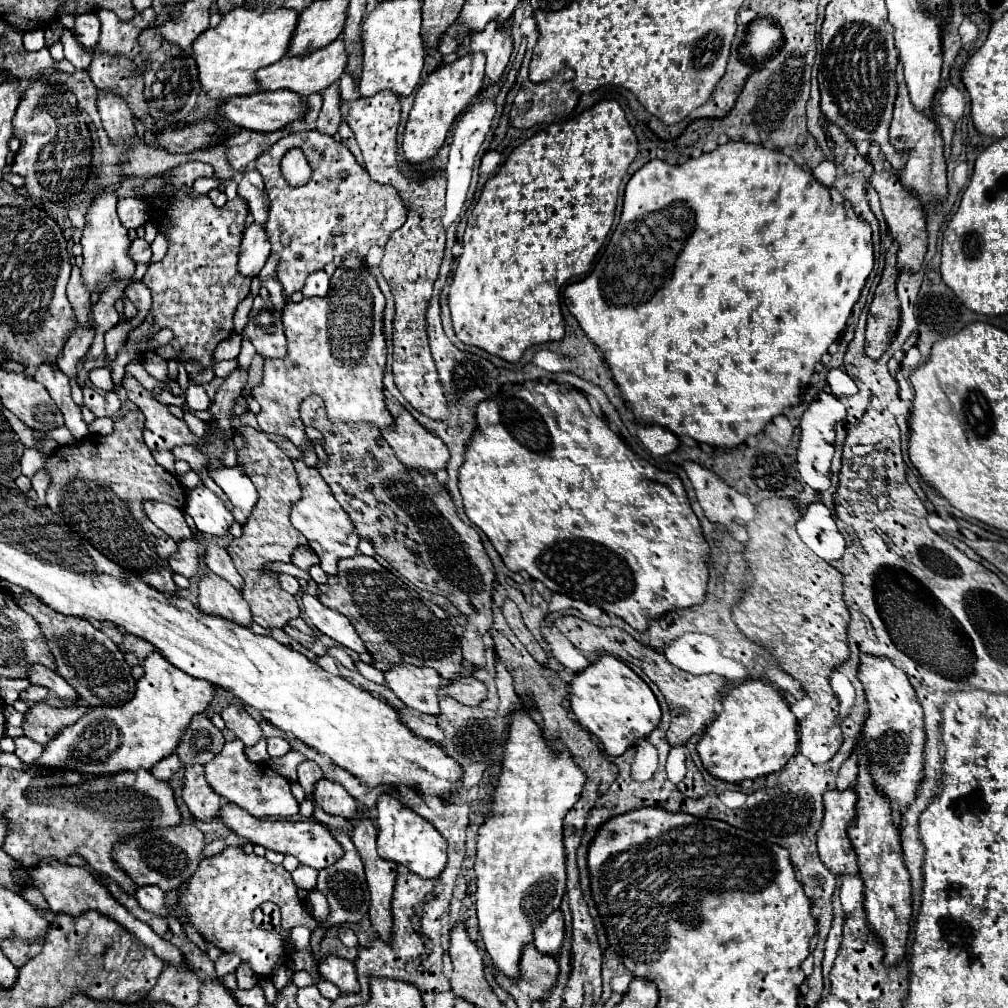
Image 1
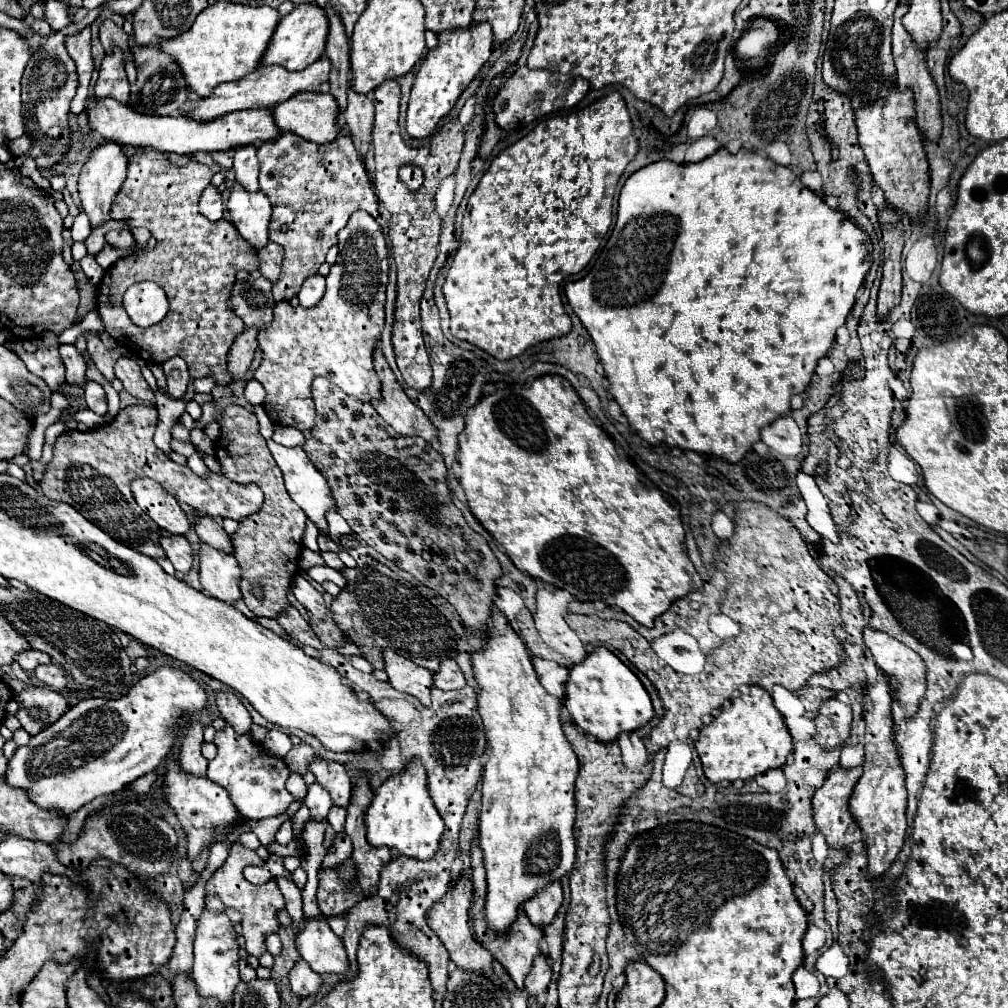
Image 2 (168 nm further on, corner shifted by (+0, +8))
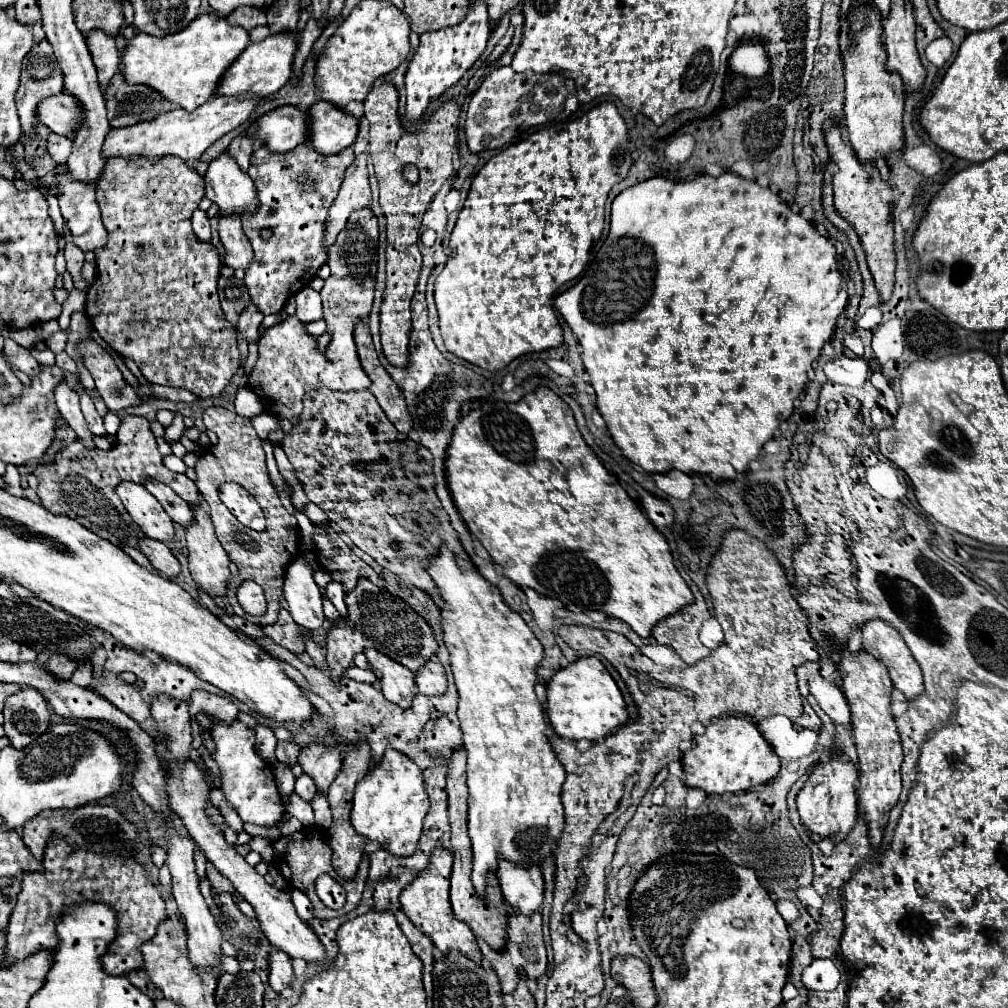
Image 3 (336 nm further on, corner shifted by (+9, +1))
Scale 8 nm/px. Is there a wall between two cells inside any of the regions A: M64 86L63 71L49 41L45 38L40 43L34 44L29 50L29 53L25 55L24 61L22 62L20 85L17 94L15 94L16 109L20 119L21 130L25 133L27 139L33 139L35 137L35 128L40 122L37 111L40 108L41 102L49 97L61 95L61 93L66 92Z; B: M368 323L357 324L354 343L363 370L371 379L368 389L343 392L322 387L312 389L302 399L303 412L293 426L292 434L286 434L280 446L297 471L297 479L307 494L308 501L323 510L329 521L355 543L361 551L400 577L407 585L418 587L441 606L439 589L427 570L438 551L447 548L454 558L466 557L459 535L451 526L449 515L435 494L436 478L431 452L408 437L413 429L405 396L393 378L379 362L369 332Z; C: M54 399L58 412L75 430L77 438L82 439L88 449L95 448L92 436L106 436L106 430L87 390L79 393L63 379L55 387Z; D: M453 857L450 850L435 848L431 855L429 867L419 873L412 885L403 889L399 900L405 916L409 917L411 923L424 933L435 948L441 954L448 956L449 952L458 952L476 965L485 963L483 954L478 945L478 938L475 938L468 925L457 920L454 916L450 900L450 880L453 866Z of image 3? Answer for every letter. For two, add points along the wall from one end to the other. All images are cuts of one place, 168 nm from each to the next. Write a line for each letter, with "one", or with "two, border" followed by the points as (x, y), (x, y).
A: one
B: two, border (368, 389), (390, 423), (398, 431), (407, 435)
C: two, border (80, 393), (80, 411), (92, 435)
D: one

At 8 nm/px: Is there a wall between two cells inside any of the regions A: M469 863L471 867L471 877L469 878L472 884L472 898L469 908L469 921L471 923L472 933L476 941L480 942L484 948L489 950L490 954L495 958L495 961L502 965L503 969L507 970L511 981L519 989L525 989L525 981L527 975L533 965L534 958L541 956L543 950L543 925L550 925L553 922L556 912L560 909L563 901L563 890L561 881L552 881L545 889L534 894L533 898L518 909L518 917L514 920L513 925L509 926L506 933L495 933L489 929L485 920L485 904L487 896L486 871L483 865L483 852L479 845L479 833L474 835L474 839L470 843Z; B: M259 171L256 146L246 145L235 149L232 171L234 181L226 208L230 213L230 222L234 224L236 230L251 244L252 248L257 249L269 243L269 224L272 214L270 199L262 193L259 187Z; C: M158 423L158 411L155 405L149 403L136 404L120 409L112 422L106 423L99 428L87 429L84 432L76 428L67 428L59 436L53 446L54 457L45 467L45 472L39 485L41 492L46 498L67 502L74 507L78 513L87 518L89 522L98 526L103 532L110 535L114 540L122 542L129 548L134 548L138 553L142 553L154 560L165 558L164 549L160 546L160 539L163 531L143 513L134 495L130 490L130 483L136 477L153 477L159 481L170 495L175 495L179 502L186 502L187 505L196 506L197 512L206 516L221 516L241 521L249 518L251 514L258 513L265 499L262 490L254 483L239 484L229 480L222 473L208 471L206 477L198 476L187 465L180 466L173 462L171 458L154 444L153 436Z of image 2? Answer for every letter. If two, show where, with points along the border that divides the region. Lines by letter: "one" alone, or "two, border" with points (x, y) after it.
A: two, border (522, 907), (526, 916), (540, 927)
B: two, border (234, 180), (249, 191), (259, 190)
C: one

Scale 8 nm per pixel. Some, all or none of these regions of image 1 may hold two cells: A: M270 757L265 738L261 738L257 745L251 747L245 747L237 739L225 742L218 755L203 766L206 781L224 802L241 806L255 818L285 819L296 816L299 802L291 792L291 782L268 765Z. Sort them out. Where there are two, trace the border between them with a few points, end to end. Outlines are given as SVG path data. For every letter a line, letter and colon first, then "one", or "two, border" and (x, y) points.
A: two, border (245, 747), (243, 753), (250, 761), (267, 765)

